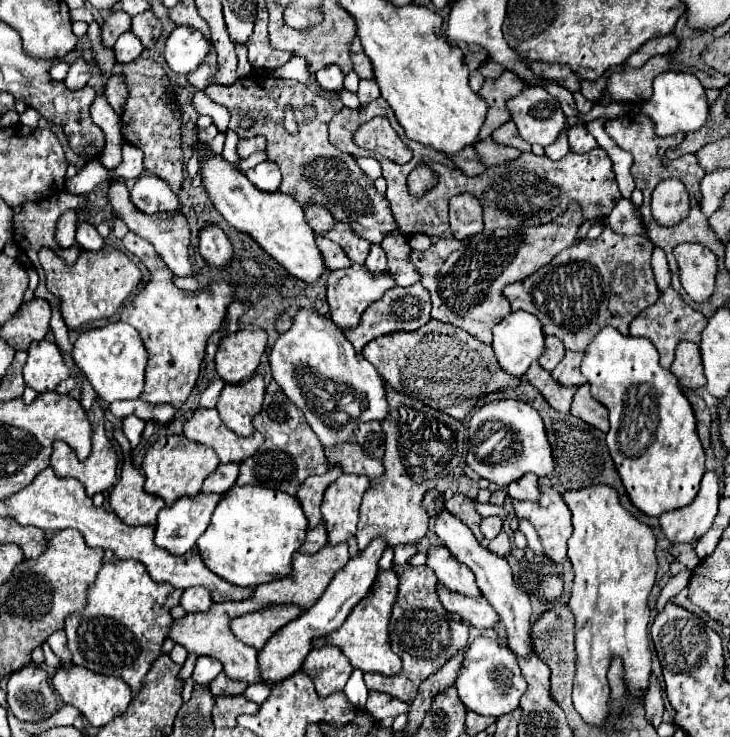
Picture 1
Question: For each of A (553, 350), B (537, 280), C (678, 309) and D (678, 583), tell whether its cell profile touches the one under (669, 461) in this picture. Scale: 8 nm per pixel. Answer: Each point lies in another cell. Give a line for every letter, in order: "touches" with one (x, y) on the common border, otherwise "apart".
A: apart
B: touches (601, 329)
C: touches (655, 348)
D: apart

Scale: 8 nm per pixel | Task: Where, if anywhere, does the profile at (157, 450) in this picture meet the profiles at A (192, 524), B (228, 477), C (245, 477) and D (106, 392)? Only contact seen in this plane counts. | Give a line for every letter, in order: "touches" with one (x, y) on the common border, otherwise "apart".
A: touches (182, 496)
B: touches (207, 476)
C: apart
D: apart

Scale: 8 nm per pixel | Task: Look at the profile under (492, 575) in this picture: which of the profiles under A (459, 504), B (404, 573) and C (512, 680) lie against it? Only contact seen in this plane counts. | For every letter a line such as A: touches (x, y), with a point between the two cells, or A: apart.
A: touches (462, 522)
B: apart
C: touches (512, 651)

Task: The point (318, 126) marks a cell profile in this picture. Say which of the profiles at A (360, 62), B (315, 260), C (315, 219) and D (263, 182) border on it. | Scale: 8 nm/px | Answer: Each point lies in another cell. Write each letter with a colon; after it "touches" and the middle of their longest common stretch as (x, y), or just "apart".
A: apart
B: touches (291, 196)
C: touches (323, 205)
D: touches (279, 170)

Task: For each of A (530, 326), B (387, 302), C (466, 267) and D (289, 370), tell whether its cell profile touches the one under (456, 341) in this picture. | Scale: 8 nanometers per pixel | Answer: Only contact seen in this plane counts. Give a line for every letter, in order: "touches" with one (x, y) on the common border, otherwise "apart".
A: touches (500, 366)
B: touches (394, 332)
C: touches (463, 330)
D: touches (373, 366)

